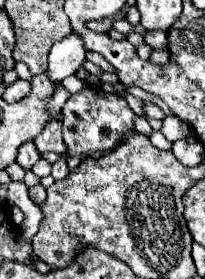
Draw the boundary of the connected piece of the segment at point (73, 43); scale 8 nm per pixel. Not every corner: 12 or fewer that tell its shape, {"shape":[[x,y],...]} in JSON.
{"shape":[[77,33],[53,43],[49,79],[57,83],[83,65],[85,41]]}

